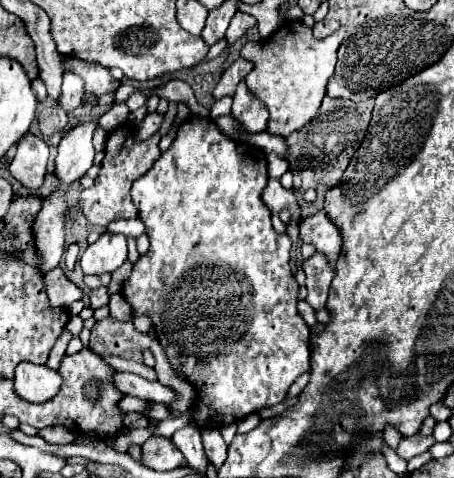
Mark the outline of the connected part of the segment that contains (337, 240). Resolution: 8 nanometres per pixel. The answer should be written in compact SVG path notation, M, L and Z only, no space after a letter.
M316 212L314 216L304 218L298 224L300 230L300 240L314 244L316 250L322 250L328 254L330 264L336 264L340 248L342 248L342 236L340 230L326 218L324 212Z

